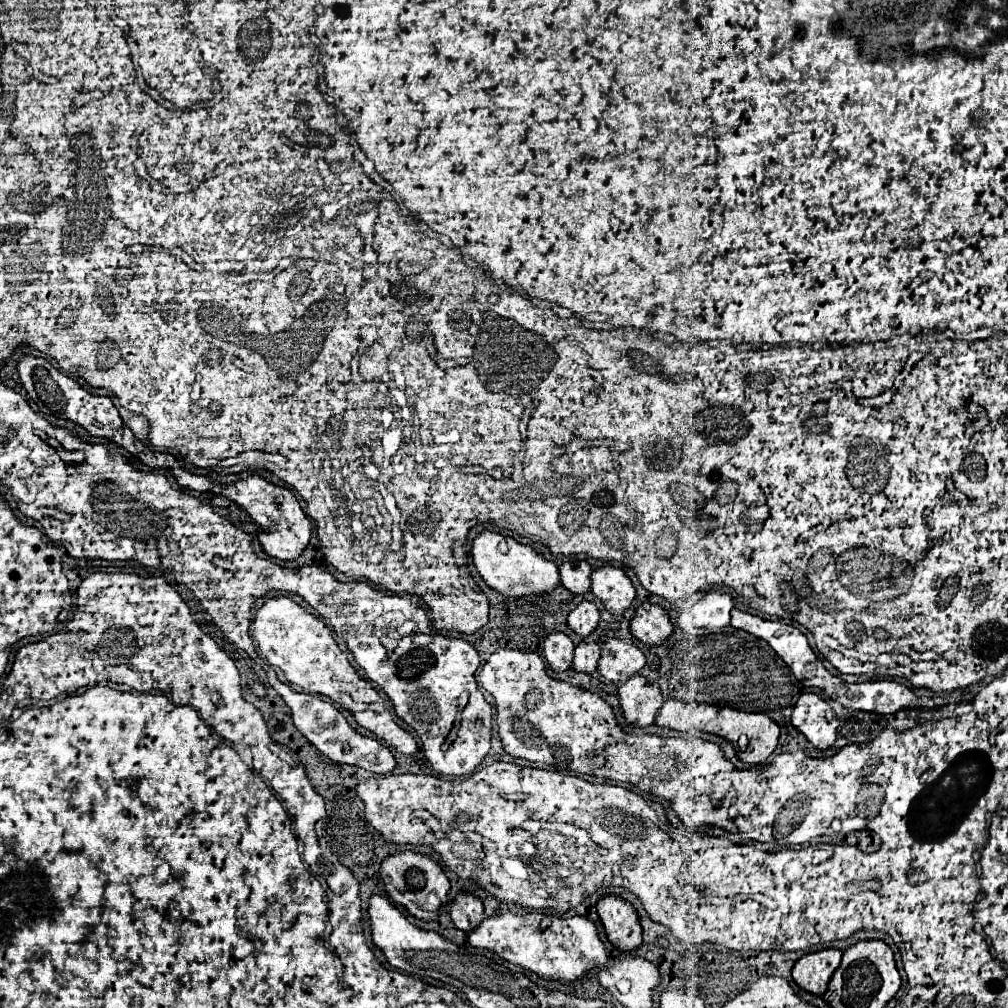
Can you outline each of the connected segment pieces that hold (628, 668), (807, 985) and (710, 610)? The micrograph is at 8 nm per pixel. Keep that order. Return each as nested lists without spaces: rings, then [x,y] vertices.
[[[611,637],[601,647],[601,659],[599,659],[599,673],[615,683],[621,683],[623,679],[635,675],[645,665],[643,651],[633,641],[623,641],[617,637]]]
[[[821,949],[807,953],[793,965],[795,983],[815,995],[823,995],[833,971],[839,967],[843,951],[841,949]]]
[[[717,589],[701,593],[701,599],[681,615],[683,627],[705,627],[715,633],[729,627],[729,611],[733,609],[733,597]]]

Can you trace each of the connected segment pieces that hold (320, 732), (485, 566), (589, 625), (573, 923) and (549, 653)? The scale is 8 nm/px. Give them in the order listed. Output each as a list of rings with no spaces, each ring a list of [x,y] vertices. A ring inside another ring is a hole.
[[[254,644],[251,647],[241,647],[251,659],[255,659],[259,665],[265,665],[263,669],[267,671],[267,677],[271,679],[271,687],[283,697],[283,701],[291,707],[291,717],[293,717],[293,723],[295,727],[301,731],[301,735],[311,741],[321,753],[325,753],[327,757],[331,757],[333,761],[337,763],[347,763],[347,765],[357,765],[357,767],[363,767],[371,773],[377,773],[377,775],[387,775],[395,769],[395,757],[393,753],[377,739],[371,739],[371,737],[363,736],[357,731],[349,731],[349,723],[345,721],[345,717],[341,715],[341,711],[338,711],[327,701],[319,699],[317,695],[311,695],[311,693],[299,693],[299,691],[293,691],[289,685],[283,685],[277,677],[277,673],[273,669],[269,669],[267,663],[263,663],[263,659],[259,659],[257,651],[255,651]]]
[[[481,531],[475,535],[471,545],[471,557],[473,563],[483,577],[483,581],[503,593],[505,597],[525,597],[525,595],[543,595],[547,591],[553,591],[559,581],[559,569],[553,561],[547,561],[539,551],[535,551],[531,545],[517,543],[513,537],[505,533],[495,531]]]
[[[581,601],[567,619],[567,625],[581,637],[587,637],[599,623],[599,611],[593,601]]]
[[[503,911],[491,917],[485,917],[475,931],[469,935],[469,943],[473,947],[489,949],[503,959],[525,967],[545,979],[559,979],[563,983],[571,983],[581,979],[589,969],[605,967],[607,953],[603,941],[599,939],[595,923],[585,915],[561,917],[561,915],[545,915],[545,913],[523,913],[517,915],[513,911]]]
[[[553,631],[547,635],[545,643],[543,643],[543,655],[547,659],[547,663],[555,669],[555,671],[565,671],[571,667],[571,659],[573,659],[573,641],[561,633],[561,631]]]

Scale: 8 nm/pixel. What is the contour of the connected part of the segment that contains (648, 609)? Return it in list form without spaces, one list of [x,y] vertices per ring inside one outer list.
[[[653,603],[639,605],[629,625],[633,637],[647,645],[663,643],[673,631],[673,623],[667,611],[661,605],[653,605]]]

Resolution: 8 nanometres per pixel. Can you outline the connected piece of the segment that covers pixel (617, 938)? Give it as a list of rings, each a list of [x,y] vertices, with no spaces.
[[[605,895],[597,901],[597,913],[605,927],[607,939],[619,947],[619,951],[631,951],[641,945],[639,915],[629,901],[617,895]]]

